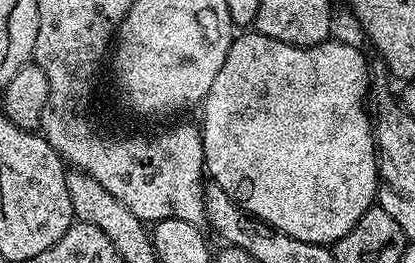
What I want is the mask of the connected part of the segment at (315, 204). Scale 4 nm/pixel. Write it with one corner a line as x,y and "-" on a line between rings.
245,31
234,36
231,47
223,59
223,67
219,67
219,75
215,75
215,83
211,83
211,91
207,91
200,110
201,142
205,152
205,171
212,184
223,187
227,195
244,212
258,221
266,221
271,227
291,235
291,239
303,239
303,243
332,246
334,241
343,239
359,223
359,219
374,204
377,196
377,145
374,141
374,123
367,108
367,90
371,84
371,65
353,45
345,41
320,41
317,45
288,45
279,39
271,39
256,31

